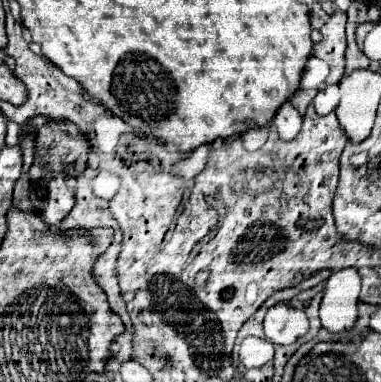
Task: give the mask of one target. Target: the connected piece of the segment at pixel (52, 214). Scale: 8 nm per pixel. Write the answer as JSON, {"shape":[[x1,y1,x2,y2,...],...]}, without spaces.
{"shape":[[54,178,54,182,50,182,46,208,40,212,44,224,54,226,54,224,62,222,72,212,74,200,76,200,74,192,66,186,64,178]]}

